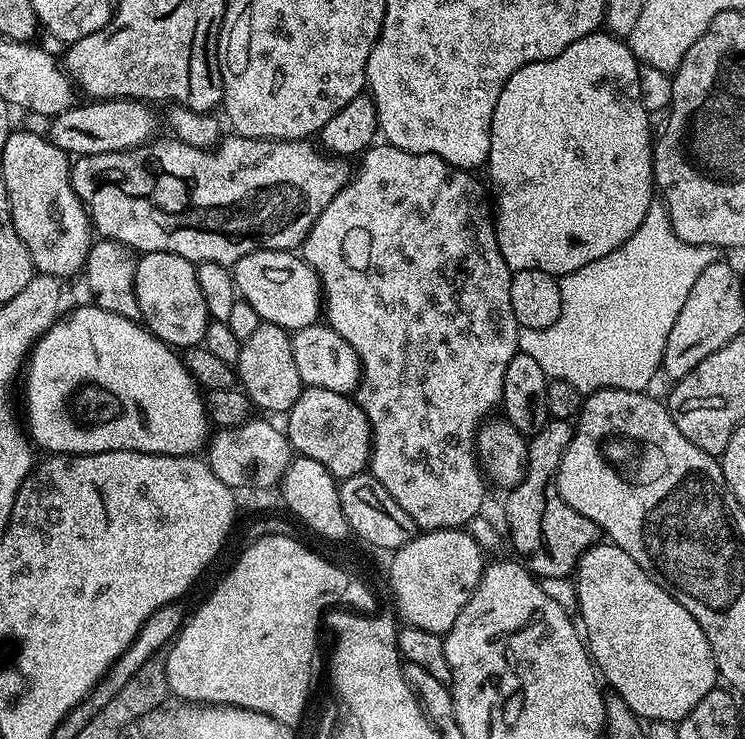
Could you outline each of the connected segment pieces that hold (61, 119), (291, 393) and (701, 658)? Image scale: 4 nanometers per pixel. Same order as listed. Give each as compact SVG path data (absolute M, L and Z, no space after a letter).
M92 100L88 104L73 103L71 108L51 117L52 125L47 139L69 157L90 154L125 152L149 143L157 135L156 116L147 103L138 100Z
M262 322L239 348L240 353L236 356L236 362L234 360L234 371L248 399L259 411L261 408L264 412L289 412L305 389L294 362L290 332L282 326Z
M611 542L596 543L586 550L586 554L582 554L576 564L575 580L576 604L580 607L579 623L588 655L606 684L608 679L611 691L620 696L641 721L678 722L690 714L690 710L694 710L694 706L698 706L698 702L702 702L712 688L717 687L716 659L712 657L712 647L706 634L702 634L702 626L698 626L694 614L690 614L686 606L679 604L669 592L658 586L658 582L648 577L642 566L626 554L626 550Z

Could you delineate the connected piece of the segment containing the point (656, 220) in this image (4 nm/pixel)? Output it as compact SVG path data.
M654 198L650 202L648 213L642 222L642 226L638 230L634 230L634 234L630 234L630 238L626 242L622 242L622 246L618 246L618 250L610 250L610 254L606 254L606 258L598 258L578 270L565 272L559 277L560 293L562 294L562 314L558 314L558 322L554 322L554 326L546 326L542 330L521 328L519 351L530 354L530 358L534 358L534 362L538 362L538 366L542 366L542 370L549 378L570 382L570 386L578 386L581 392L585 394L591 394L598 388L621 388L631 392L645 391L649 387L647 384L655 378L656 372L658 376L661 371L664 362L664 351L666 350L666 338L670 338L670 330L678 318L678 310L682 310L686 298L690 298L690 290L694 290L694 282L698 282L698 276L708 266L717 263L717 260L717 249L705 244L682 242L682 238L678 238L678 234L674 234L672 223L668 217L668 207L664 205L663 200Z

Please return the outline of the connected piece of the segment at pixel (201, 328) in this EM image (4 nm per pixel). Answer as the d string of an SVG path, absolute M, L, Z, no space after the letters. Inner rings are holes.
M146 252L135 261L134 287L143 323L153 336L176 350L199 345L210 325L202 290L198 290L196 264L169 252Z

